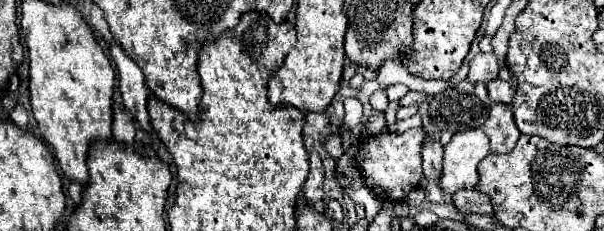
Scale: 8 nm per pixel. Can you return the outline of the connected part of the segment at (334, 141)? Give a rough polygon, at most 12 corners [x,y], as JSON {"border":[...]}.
{"border":[[332,133],[324,141],[324,151],[332,159],[344,155],[340,133]]}

